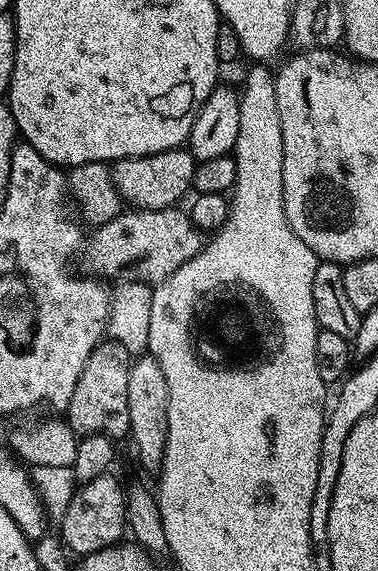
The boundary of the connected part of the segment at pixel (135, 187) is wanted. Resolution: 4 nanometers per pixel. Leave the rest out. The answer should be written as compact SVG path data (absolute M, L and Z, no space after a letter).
M181 146L149 156L131 156L125 160L117 160L111 165L111 170L114 186L125 205L133 209L162 210L179 205L180 199L193 191L197 163L187 147Z

